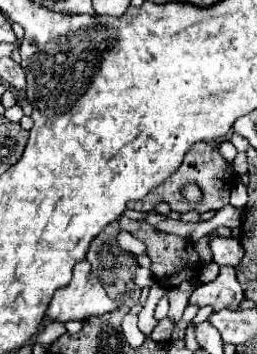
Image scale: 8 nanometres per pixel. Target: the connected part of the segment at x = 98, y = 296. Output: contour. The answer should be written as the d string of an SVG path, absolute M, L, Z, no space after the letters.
M82 260L74 266L74 278L66 288L60 288L48 310L46 316L52 322L70 322L70 320L88 320L95 316L114 311L119 302L109 298L100 284L88 280L90 262Z

